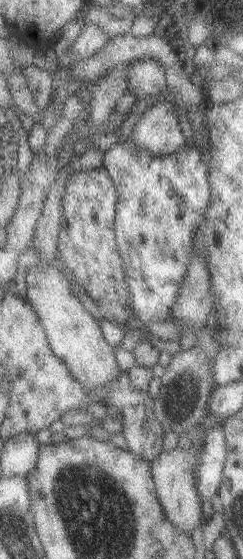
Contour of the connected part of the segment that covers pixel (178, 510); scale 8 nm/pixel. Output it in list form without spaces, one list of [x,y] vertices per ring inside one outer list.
[[[174,447],[171,451],[160,451],[154,460],[150,462],[151,479],[154,487],[154,494],[160,503],[160,508],[168,522],[176,531],[182,531],[190,538],[190,533],[196,525],[203,523],[201,515],[201,502],[198,498],[195,486],[195,465],[197,464],[196,451],[194,447],[186,449]]]

